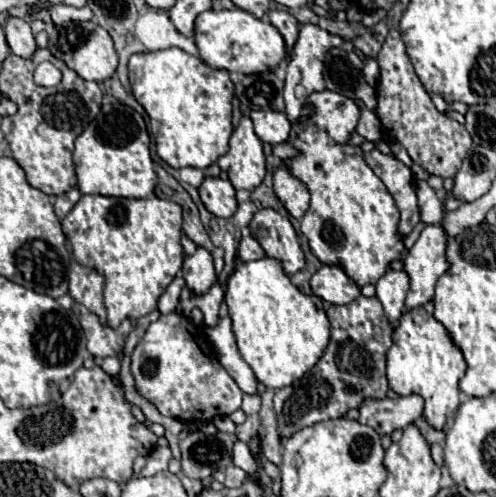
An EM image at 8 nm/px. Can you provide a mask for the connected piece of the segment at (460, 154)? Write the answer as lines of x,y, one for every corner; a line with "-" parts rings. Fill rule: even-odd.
390,30
390,34
386,36
386,42
382,44
382,50
378,56
378,64
380,64
380,84
378,84
376,116
380,118
386,134
390,136
392,132
396,142
400,142
408,150
412,162
422,166
428,174
434,174
440,178
454,178
456,172
460,170
464,156
468,154
472,146
472,138
460,122
436,110
420,78
416,76
412,62
408,60
404,42
398,30

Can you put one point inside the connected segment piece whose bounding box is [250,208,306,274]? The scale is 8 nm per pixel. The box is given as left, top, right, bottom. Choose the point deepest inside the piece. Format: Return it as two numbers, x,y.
274,233

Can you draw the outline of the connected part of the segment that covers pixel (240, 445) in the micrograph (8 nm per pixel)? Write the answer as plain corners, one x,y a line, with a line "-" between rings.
236,440
232,460
234,460
234,464
236,464
238,468
242,468
246,474
250,474
252,478
256,478
256,480
258,480
258,468
256,468
256,462
254,462
254,458
252,458
252,454
250,454
248,444
244,444
244,442

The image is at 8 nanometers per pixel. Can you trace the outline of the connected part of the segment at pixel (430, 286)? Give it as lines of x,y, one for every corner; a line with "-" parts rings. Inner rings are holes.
428,224
408,250
404,270
410,276
406,310
422,306
434,298
436,280
450,268
446,258
448,236
440,224

